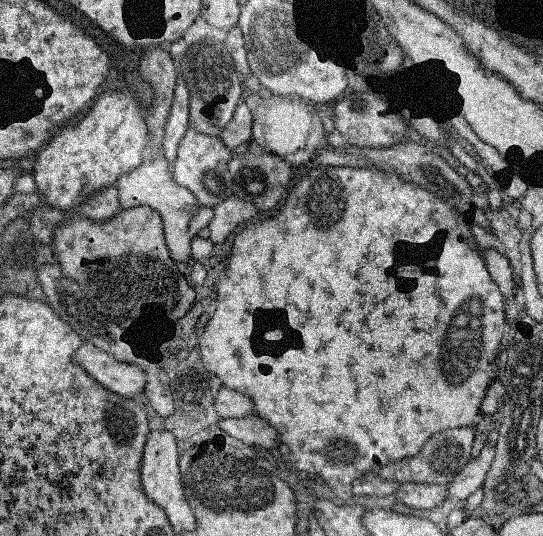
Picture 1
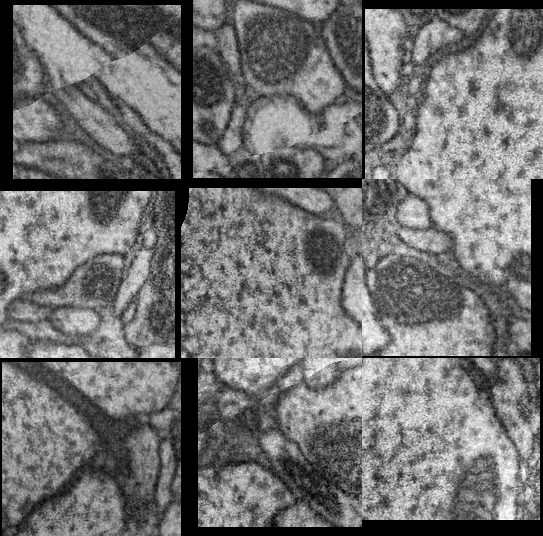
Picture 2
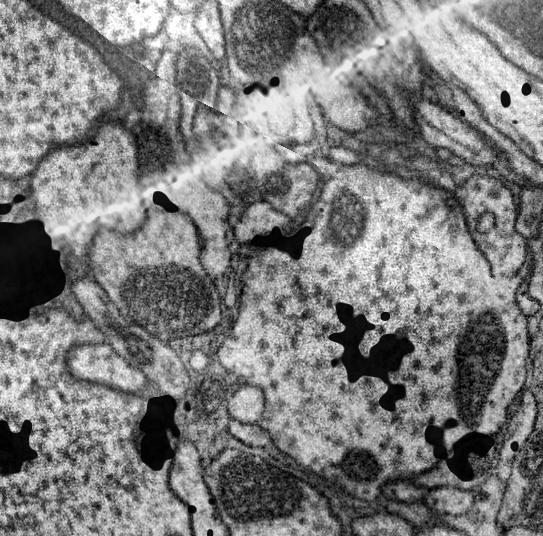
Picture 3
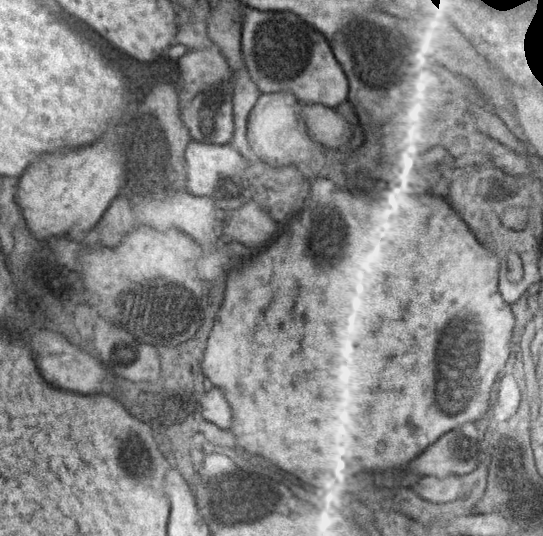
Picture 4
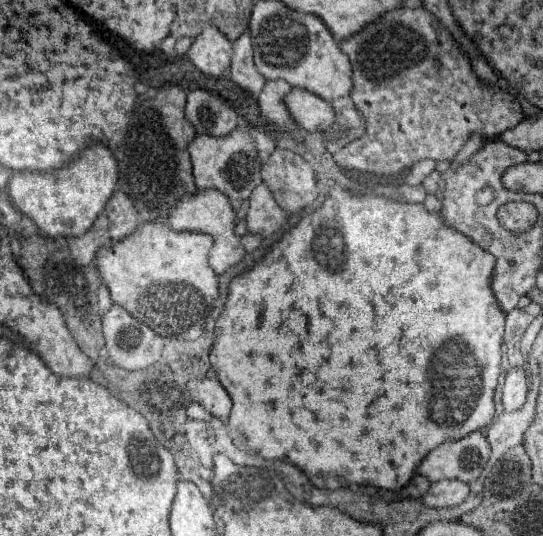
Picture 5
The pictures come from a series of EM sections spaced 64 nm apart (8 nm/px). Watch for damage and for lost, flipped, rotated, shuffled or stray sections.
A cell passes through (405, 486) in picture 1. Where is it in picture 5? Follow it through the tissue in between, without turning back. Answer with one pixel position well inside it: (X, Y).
(445, 493)

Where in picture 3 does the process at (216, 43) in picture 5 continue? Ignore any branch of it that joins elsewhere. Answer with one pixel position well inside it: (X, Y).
(166, 71)

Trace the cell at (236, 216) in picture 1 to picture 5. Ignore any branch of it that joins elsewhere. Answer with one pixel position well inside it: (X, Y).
(265, 219)

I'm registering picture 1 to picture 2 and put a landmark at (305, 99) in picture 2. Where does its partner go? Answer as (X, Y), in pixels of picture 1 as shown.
(310, 92)

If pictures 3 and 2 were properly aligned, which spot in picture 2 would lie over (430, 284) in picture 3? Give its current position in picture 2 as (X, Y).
(424, 434)

